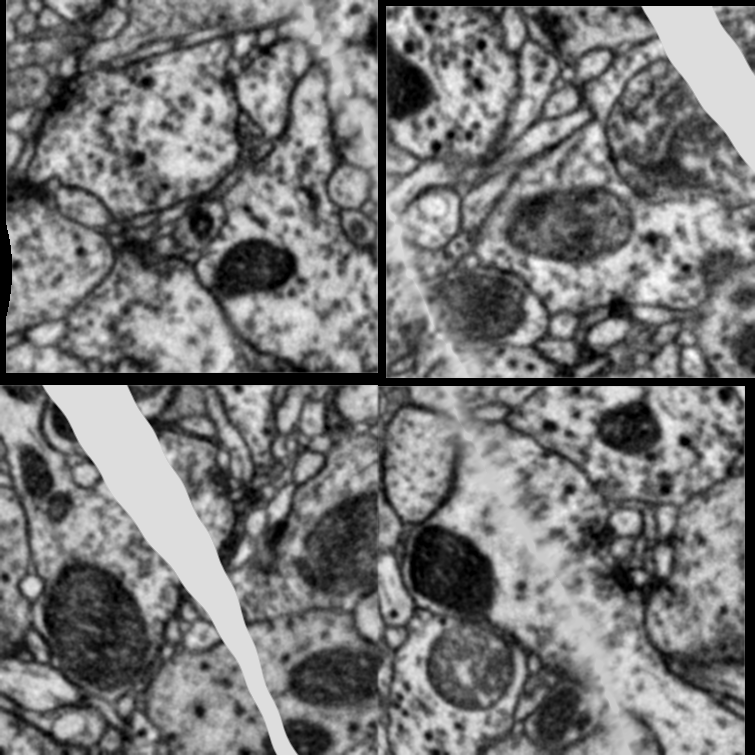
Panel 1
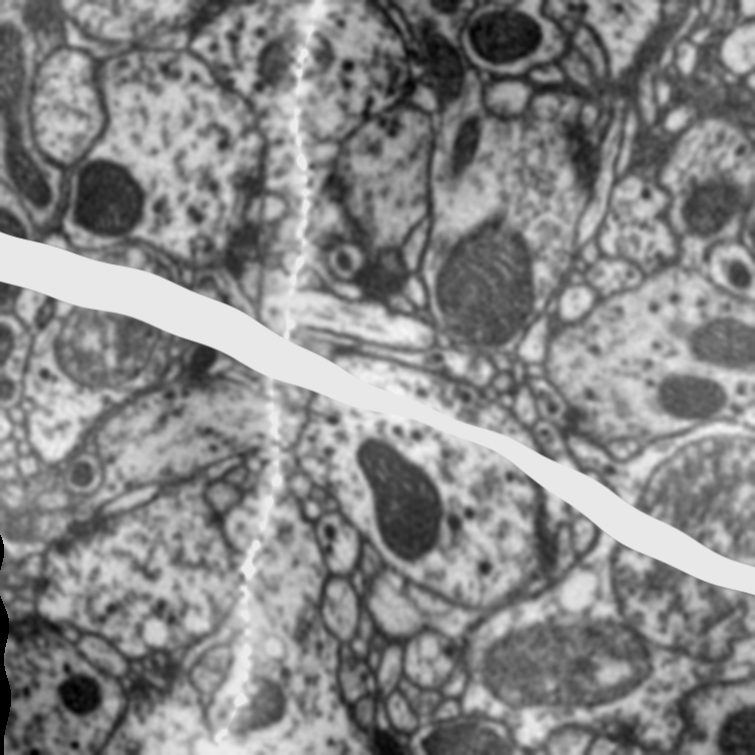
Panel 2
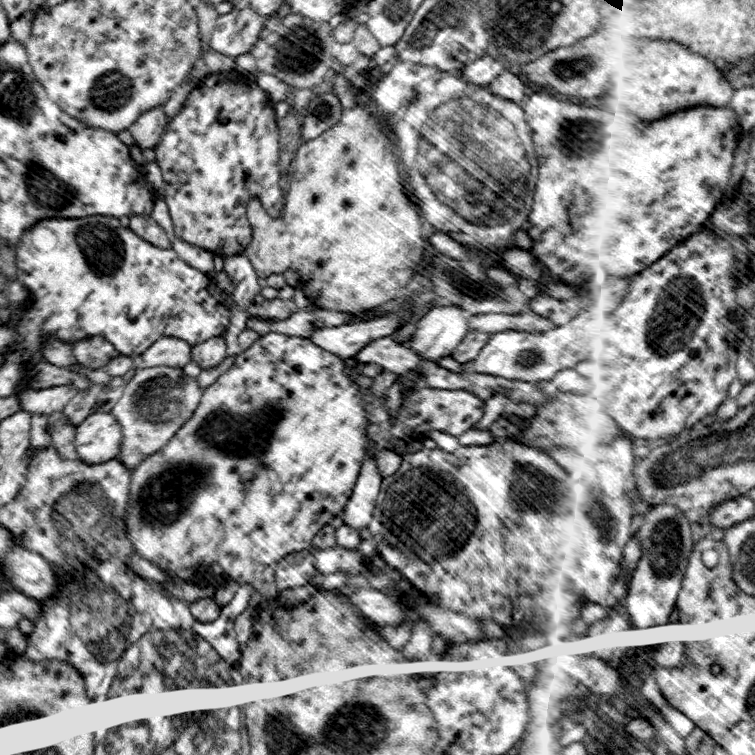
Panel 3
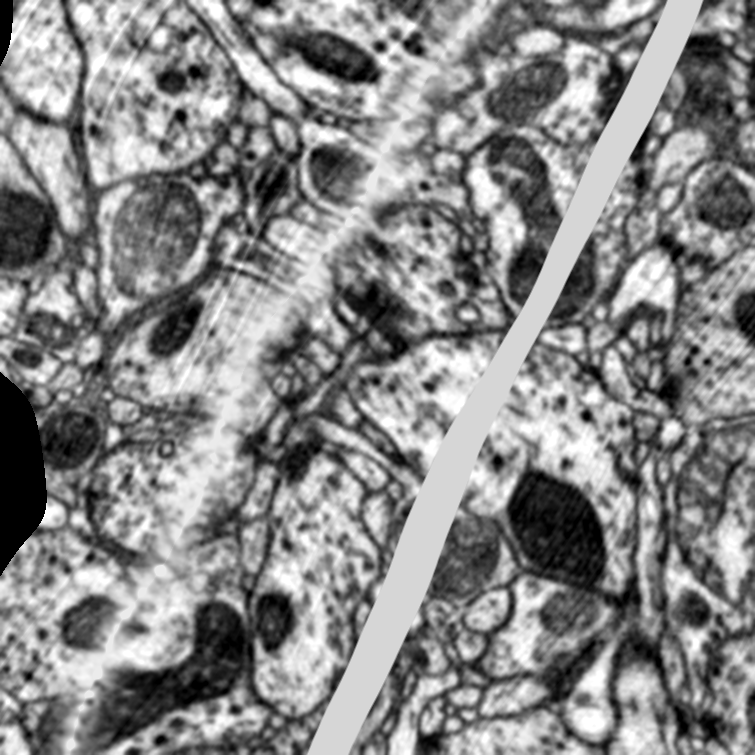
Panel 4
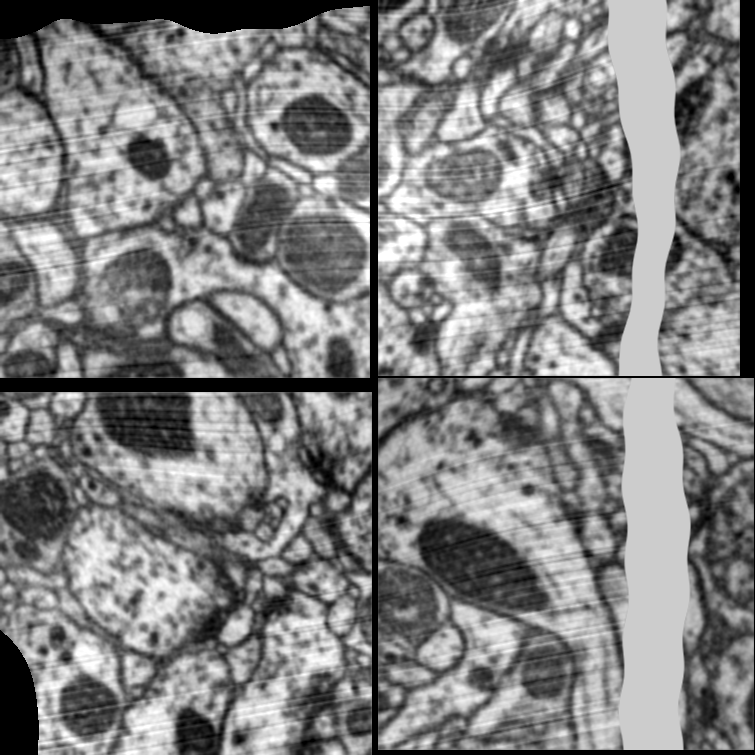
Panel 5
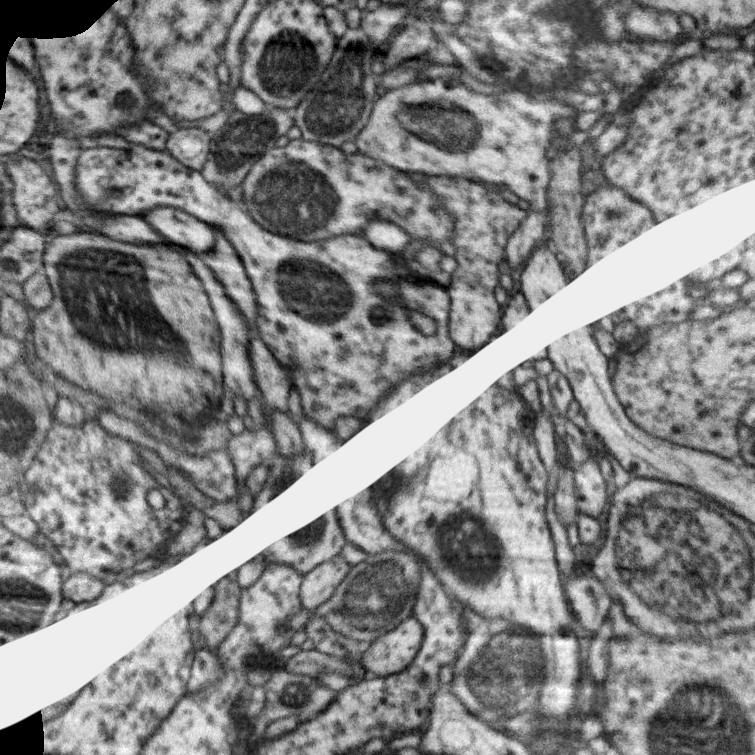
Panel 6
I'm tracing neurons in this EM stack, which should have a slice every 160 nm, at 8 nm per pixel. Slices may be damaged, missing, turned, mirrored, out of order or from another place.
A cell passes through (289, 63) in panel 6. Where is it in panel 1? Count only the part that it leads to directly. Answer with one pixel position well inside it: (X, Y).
(654, 431)

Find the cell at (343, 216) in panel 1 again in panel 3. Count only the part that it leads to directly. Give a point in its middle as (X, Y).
(93, 352)

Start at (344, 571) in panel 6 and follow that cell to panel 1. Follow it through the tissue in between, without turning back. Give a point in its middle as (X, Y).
(347, 188)

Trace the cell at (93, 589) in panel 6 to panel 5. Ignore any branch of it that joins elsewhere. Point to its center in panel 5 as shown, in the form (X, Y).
(139, 671)

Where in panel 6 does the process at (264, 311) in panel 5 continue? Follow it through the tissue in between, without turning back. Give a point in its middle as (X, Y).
(180, 228)

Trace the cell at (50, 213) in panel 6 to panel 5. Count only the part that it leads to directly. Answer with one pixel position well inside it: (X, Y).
(54, 261)

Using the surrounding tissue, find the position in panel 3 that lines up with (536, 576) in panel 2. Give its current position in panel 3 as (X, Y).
(171, 551)

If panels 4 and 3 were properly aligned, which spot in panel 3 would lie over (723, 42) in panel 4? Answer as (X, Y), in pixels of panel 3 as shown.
(628, 708)

